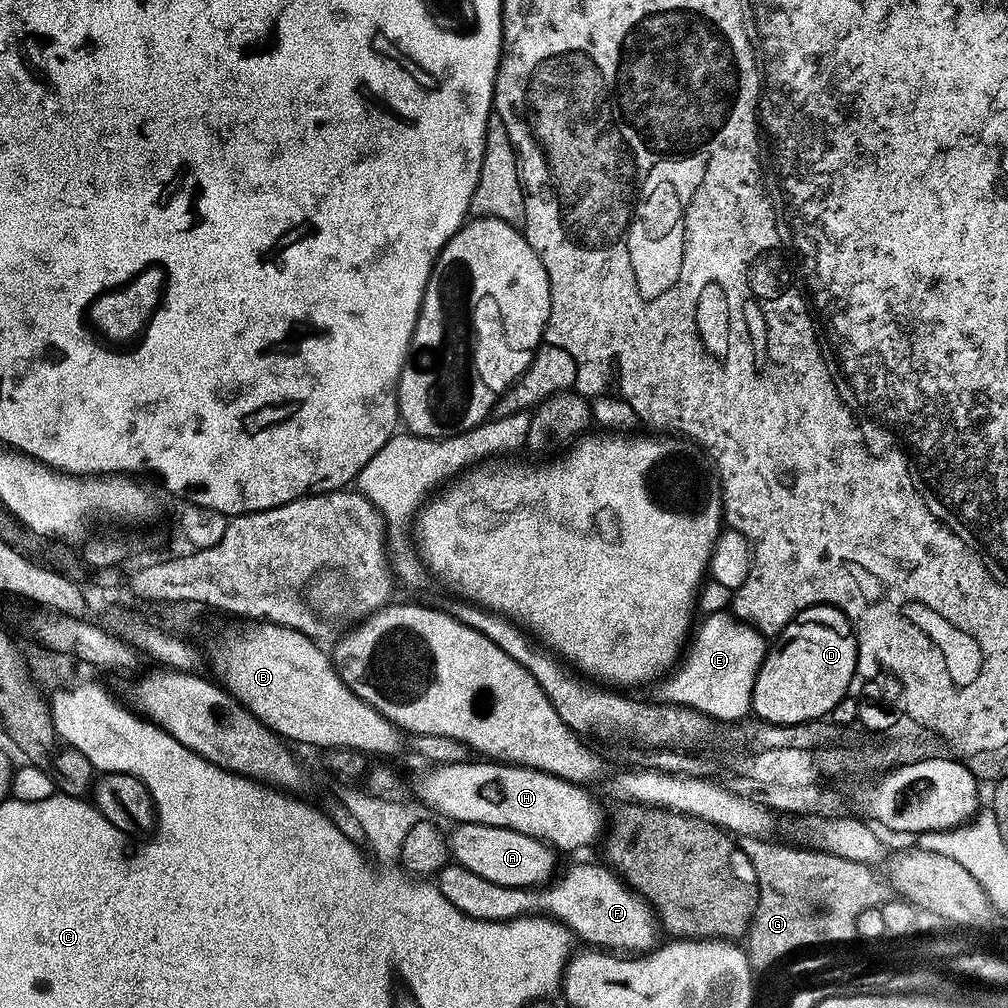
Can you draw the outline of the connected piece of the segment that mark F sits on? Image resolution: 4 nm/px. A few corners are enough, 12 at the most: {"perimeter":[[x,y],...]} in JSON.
{"perimeter":[[449,862],[442,898],[479,920],[551,916],[587,945],[657,947],[655,908],[607,863],[507,888]]}

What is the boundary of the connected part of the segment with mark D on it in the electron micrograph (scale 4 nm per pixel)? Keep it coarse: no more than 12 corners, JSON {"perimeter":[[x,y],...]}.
{"perimeter":[[798,613],[754,678],[765,725],[831,717],[857,679],[856,632]]}

